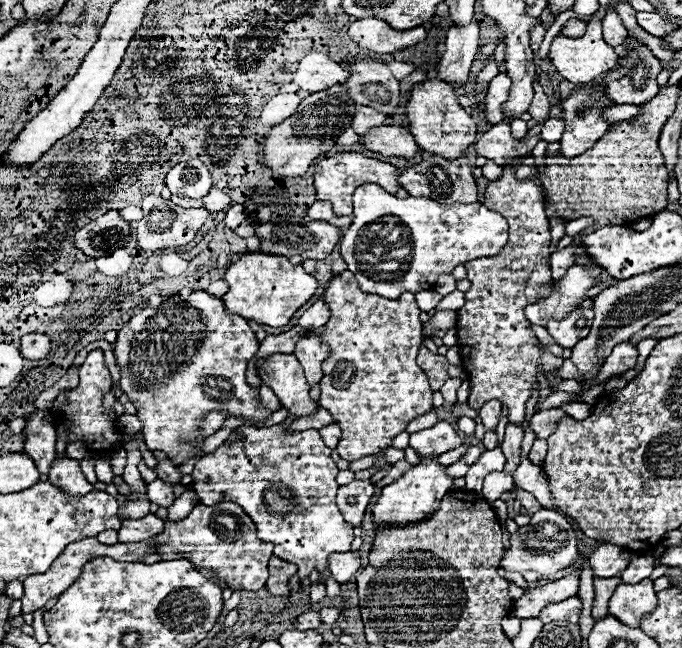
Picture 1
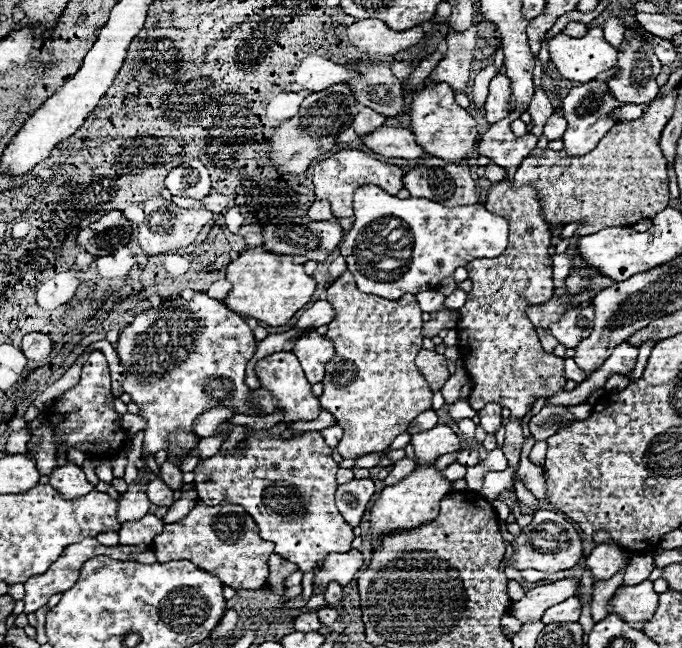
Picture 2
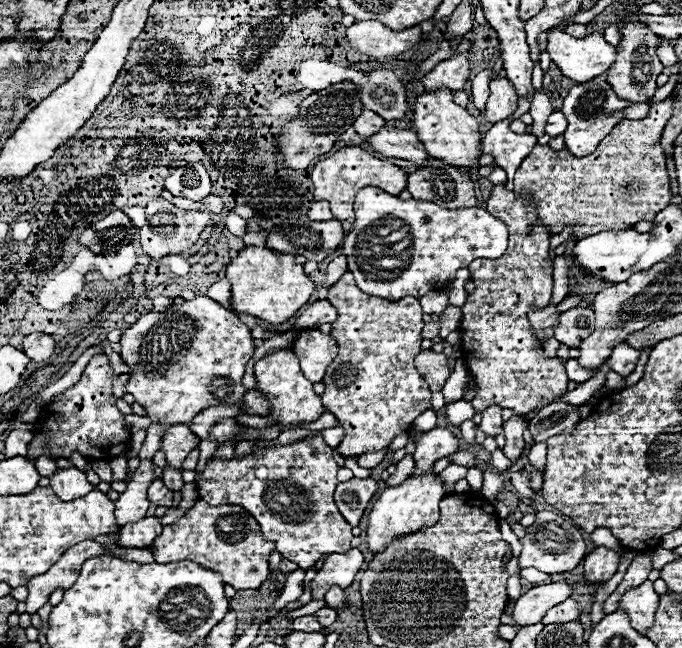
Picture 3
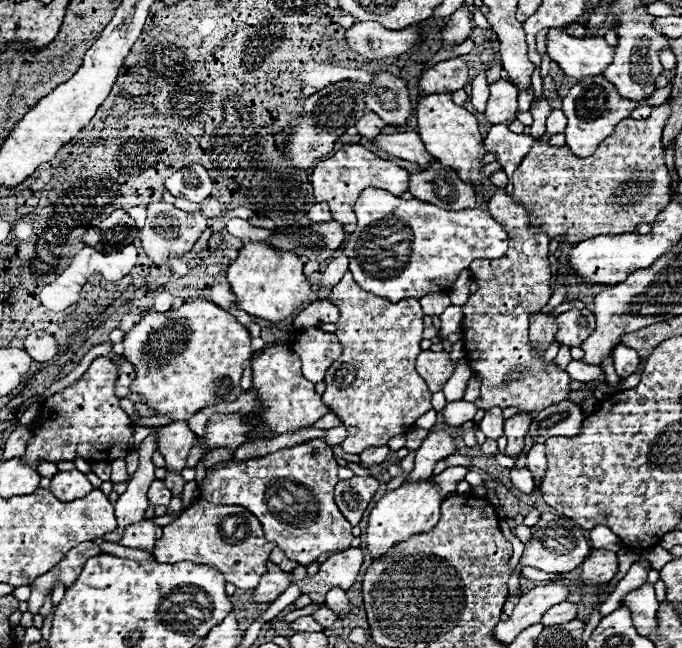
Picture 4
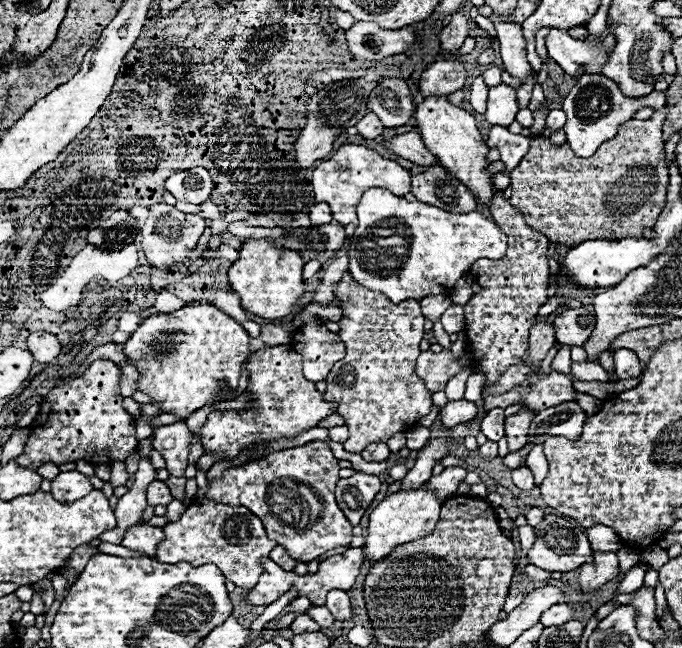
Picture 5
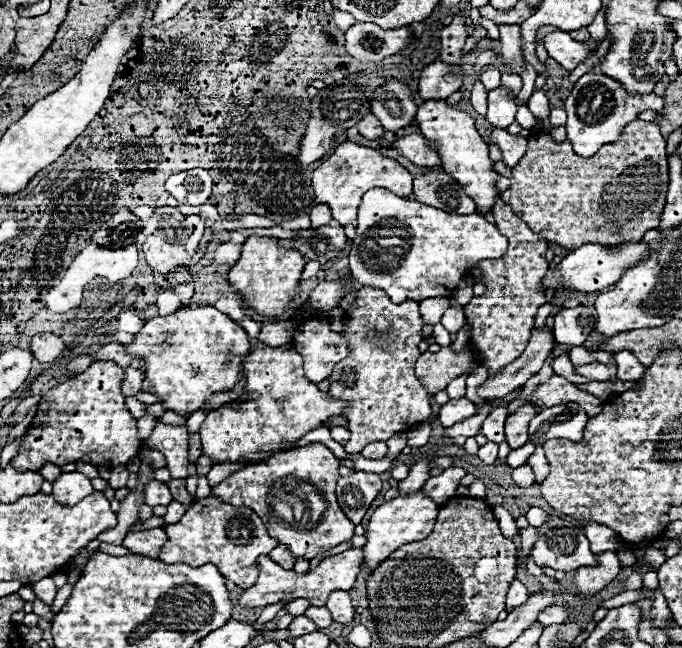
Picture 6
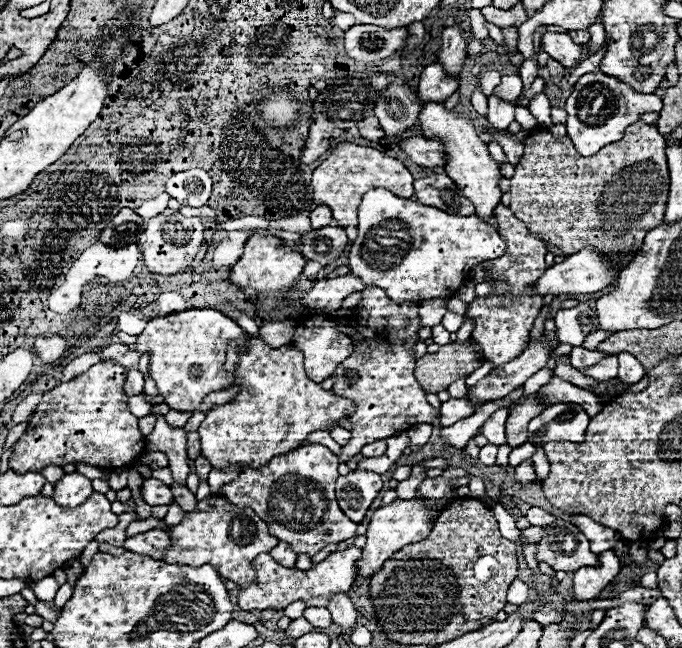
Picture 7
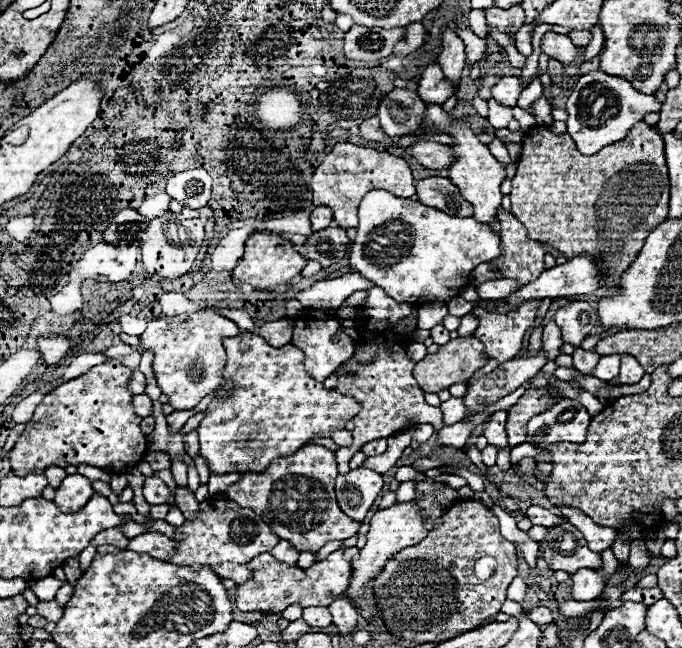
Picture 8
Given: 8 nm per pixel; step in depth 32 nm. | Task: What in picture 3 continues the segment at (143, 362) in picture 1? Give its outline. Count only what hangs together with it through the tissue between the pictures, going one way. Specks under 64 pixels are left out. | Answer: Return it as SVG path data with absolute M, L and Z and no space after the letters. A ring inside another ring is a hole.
M196 296L172 304L164 312L144 312L120 338L120 356L130 366L126 392L144 406L152 424L140 450L140 464L150 464L154 452L162 448L162 438L176 424L190 426L194 416L218 404L240 404L248 392L242 386L244 366L256 346L250 328L240 318L210 300Z

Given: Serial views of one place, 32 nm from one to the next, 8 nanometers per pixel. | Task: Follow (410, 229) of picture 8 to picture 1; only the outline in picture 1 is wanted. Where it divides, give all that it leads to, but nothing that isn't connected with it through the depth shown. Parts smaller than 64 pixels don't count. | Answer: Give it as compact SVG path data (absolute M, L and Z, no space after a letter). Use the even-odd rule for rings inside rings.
M378 184L356 188L354 214L354 222L340 240L340 254L364 292L392 300L402 292L432 290L440 274L450 274L454 266L476 258L496 256L508 240L504 216L480 202L440 204L430 198L398 198ZM366 264L382 264L386 268L366 268Z

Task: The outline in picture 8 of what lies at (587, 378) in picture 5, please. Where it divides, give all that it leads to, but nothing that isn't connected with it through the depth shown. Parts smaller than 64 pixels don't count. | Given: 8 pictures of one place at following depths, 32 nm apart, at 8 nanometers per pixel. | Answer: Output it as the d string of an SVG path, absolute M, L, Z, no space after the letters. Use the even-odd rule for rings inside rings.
M612 354L612 356L602 356L600 358L592 376L602 380L602 382L610 382L610 380L618 378L618 372L620 372L620 356Z

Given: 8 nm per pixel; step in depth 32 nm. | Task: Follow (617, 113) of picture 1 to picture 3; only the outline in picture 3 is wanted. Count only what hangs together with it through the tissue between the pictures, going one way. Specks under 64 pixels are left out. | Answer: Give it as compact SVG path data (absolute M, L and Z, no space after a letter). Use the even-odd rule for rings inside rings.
M642 102L642 104L632 104L632 106L624 108L622 112L624 112L624 118L628 118L628 120L640 120L642 116L646 116L648 110L650 110L650 106L646 102Z

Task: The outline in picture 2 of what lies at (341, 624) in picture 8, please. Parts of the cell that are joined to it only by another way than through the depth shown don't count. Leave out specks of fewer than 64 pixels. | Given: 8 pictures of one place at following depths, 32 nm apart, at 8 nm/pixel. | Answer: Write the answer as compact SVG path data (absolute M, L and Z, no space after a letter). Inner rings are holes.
M330 582L326 588L326 602L330 606L336 606L336 602L340 602L340 600L342 600L342 586L336 582Z

